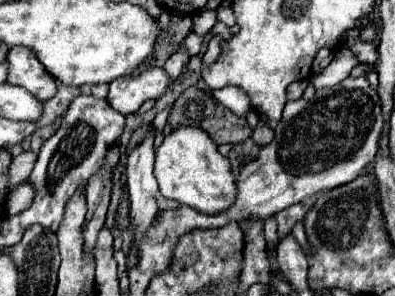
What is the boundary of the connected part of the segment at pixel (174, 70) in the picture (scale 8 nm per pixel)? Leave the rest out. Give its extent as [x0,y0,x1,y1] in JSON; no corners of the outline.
[164,51,190,85]

